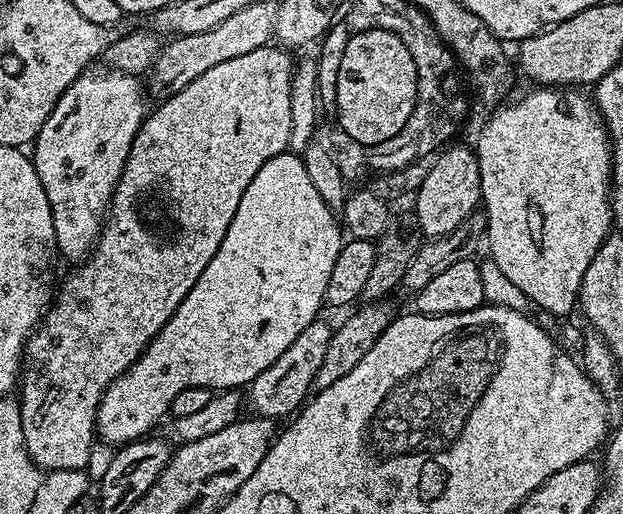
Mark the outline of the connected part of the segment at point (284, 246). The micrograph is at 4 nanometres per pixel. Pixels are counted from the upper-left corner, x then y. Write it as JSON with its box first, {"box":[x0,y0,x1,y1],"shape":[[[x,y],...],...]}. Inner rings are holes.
{"box":[95,151,345,446],"shape":[[[286,151],[282,152],[280,156],[269,158],[269,162],[265,162],[265,166],[261,166],[261,170],[257,170],[257,178],[253,178],[253,182],[249,182],[249,190],[245,190],[245,198],[241,198],[241,206],[237,206],[237,214],[233,214],[233,222],[229,222],[229,230],[225,234],[217,254],[213,254],[209,266],[205,266],[205,270],[201,270],[201,278],[197,278],[193,290],[189,290],[189,294],[183,299],[181,306],[177,306],[177,310],[167,319],[163,329],[147,344],[145,351],[103,392],[99,412],[95,415],[98,439],[104,440],[107,444],[115,444],[114,446],[122,446],[133,440],[144,439],[150,433],[147,431],[163,415],[166,417],[170,413],[173,398],[177,398],[177,394],[181,394],[181,390],[189,390],[189,386],[201,386],[212,390],[239,390],[254,382],[257,374],[261,374],[261,370],[269,370],[269,366],[273,366],[273,362],[277,362],[277,358],[281,358],[281,354],[285,354],[285,350],[289,350],[289,345],[295,341],[297,334],[301,334],[301,330],[305,330],[305,326],[309,326],[314,320],[320,319],[319,311],[325,308],[327,287],[333,274],[333,264],[337,262],[337,254],[343,249],[345,243],[345,236],[339,233],[340,221],[337,216],[337,221],[335,221],[335,216],[336,213],[333,209],[325,206],[321,194],[317,194],[313,182],[309,182],[309,174],[298,155]]]}

